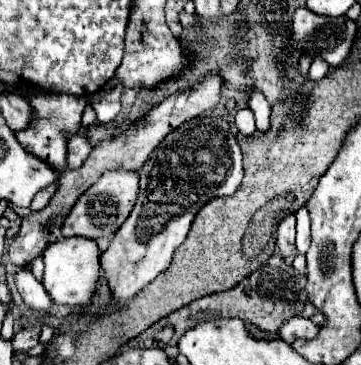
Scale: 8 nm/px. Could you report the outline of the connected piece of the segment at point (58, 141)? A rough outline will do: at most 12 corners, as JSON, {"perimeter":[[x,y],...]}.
{"perimeter":[[38,92],[18,142],[54,170],[66,168],[84,96]]}

